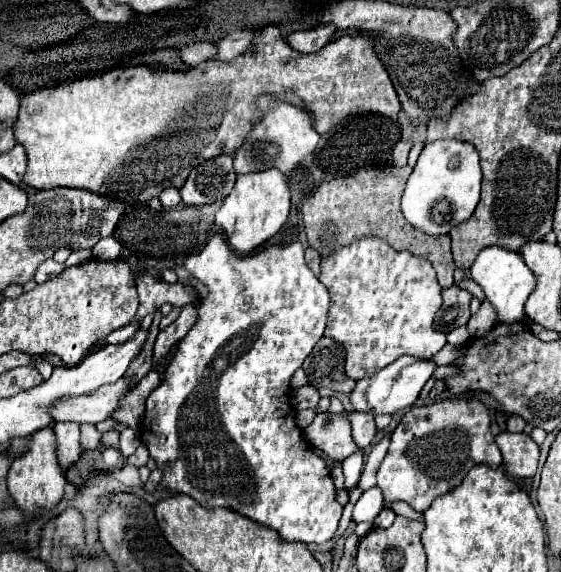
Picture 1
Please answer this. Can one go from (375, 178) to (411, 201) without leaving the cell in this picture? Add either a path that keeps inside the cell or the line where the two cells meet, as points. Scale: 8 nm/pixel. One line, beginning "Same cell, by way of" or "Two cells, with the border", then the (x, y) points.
Two cells, with the border (413, 168), (413, 173), (406, 183), (401, 200), (402, 213), (406, 221), (411, 226), (421, 229), (424, 233), (429, 233), (430, 235), (449, 234)

